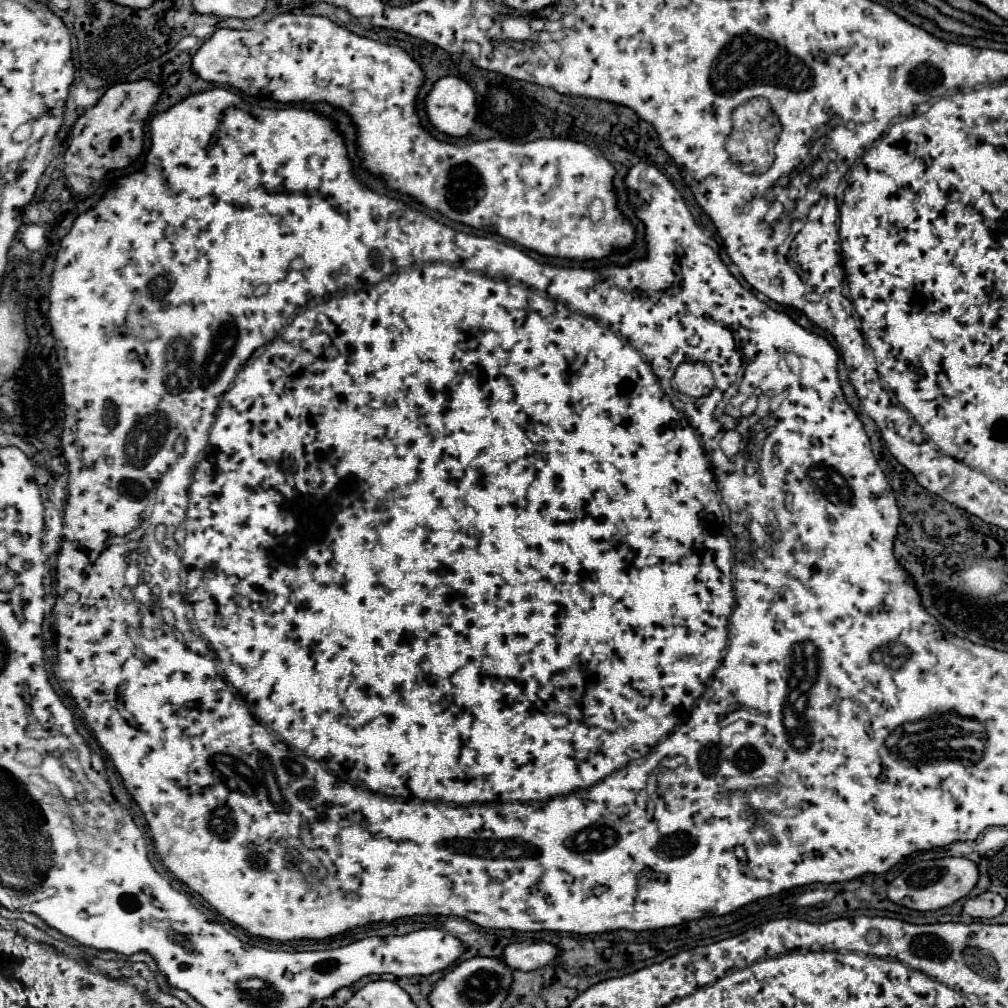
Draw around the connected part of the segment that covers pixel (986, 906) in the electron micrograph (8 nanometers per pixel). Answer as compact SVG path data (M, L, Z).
M981 893L965 901L963 911L973 919L989 919L999 915L1005 909L1005 899L999 893Z

